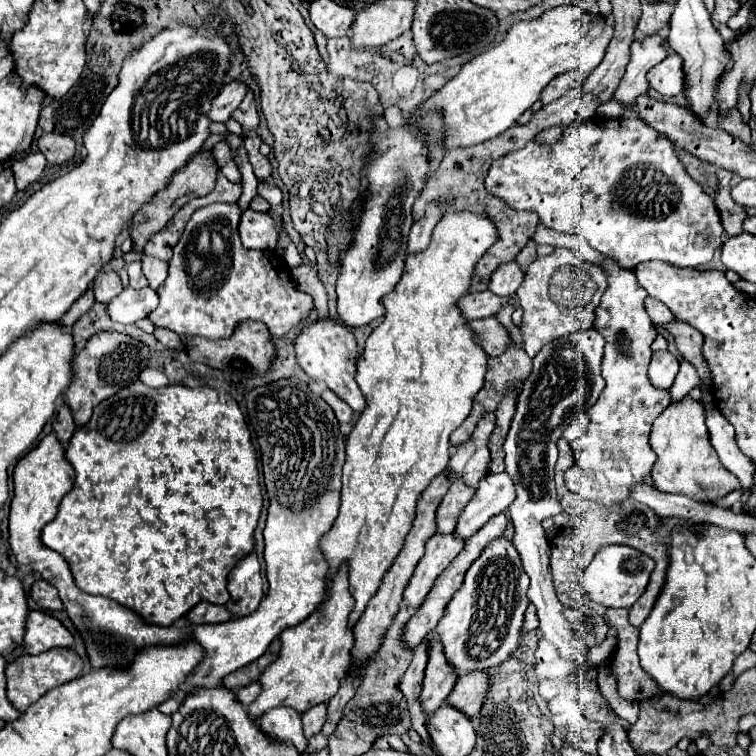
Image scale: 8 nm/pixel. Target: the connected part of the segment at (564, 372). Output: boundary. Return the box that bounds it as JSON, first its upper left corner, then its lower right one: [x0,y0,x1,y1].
[503,329,605,655]

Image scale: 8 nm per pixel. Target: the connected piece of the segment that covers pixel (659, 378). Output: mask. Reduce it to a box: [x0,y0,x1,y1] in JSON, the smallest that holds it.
[649,351,679,389]

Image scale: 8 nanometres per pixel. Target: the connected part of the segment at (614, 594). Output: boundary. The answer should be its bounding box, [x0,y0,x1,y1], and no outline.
[583,545,655,609]

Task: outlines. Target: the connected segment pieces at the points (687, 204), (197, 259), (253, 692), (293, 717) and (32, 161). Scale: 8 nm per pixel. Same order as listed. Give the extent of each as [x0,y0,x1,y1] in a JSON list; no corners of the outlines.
[[485,117,723,269],[147,203,313,339],[235,683,261,707],[259,707,307,753],[11,151,45,191]]

